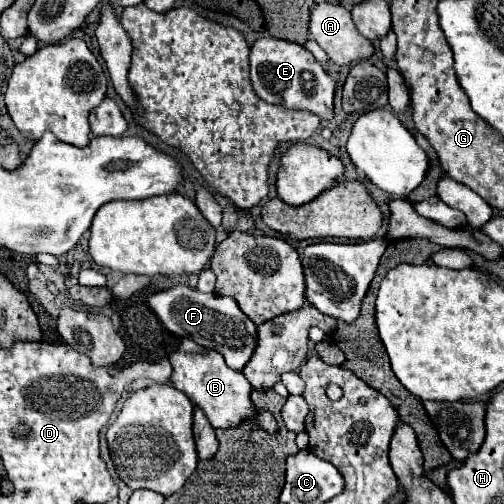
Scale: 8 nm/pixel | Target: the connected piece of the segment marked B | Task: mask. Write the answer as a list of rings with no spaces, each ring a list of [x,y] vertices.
[[[186,338],[180,342],[178,350],[170,356],[170,364],[174,368],[170,382],[178,390],[182,390],[196,406],[200,406],[204,410],[206,418],[210,420],[210,424],[214,428],[232,428],[232,426],[240,426],[244,422],[254,422],[256,428],[264,430],[266,434],[270,434],[270,436],[278,434],[276,418],[270,416],[268,410],[260,410],[252,404],[250,382],[244,378],[244,374],[234,372],[218,352],[206,350]]]

